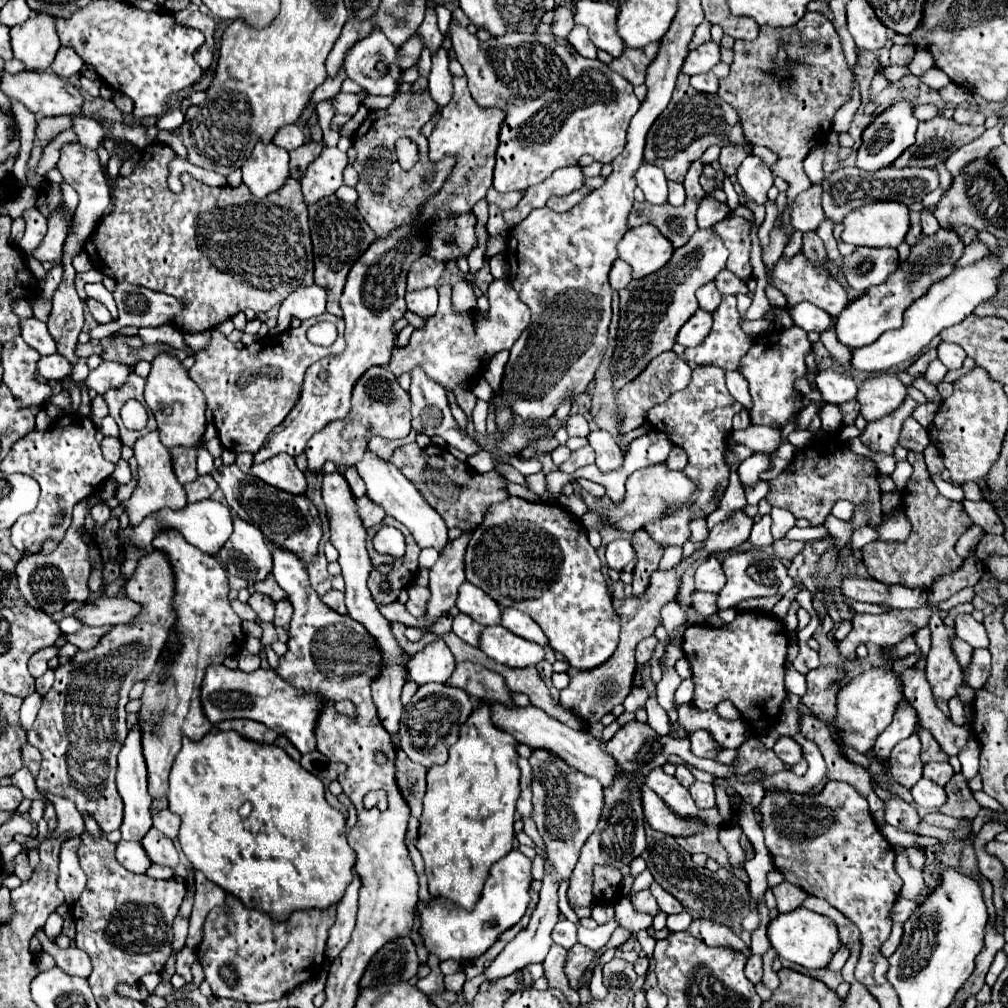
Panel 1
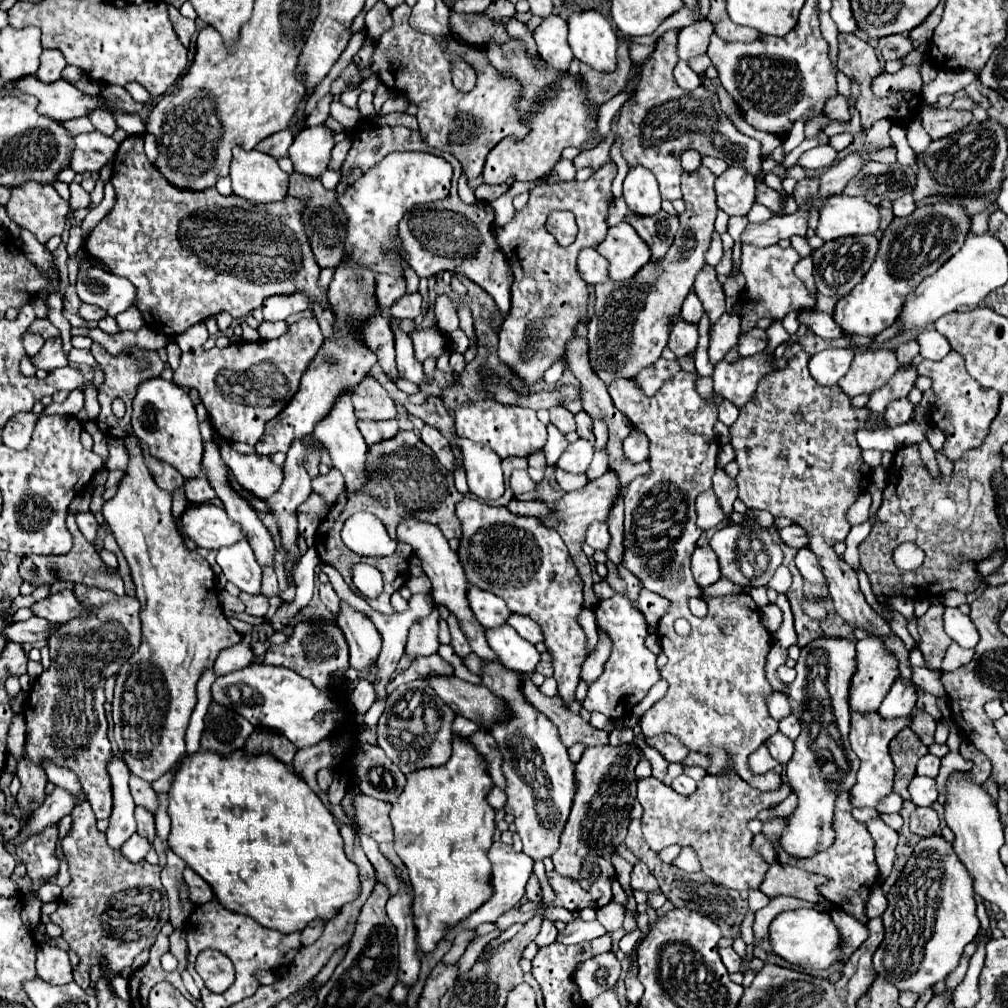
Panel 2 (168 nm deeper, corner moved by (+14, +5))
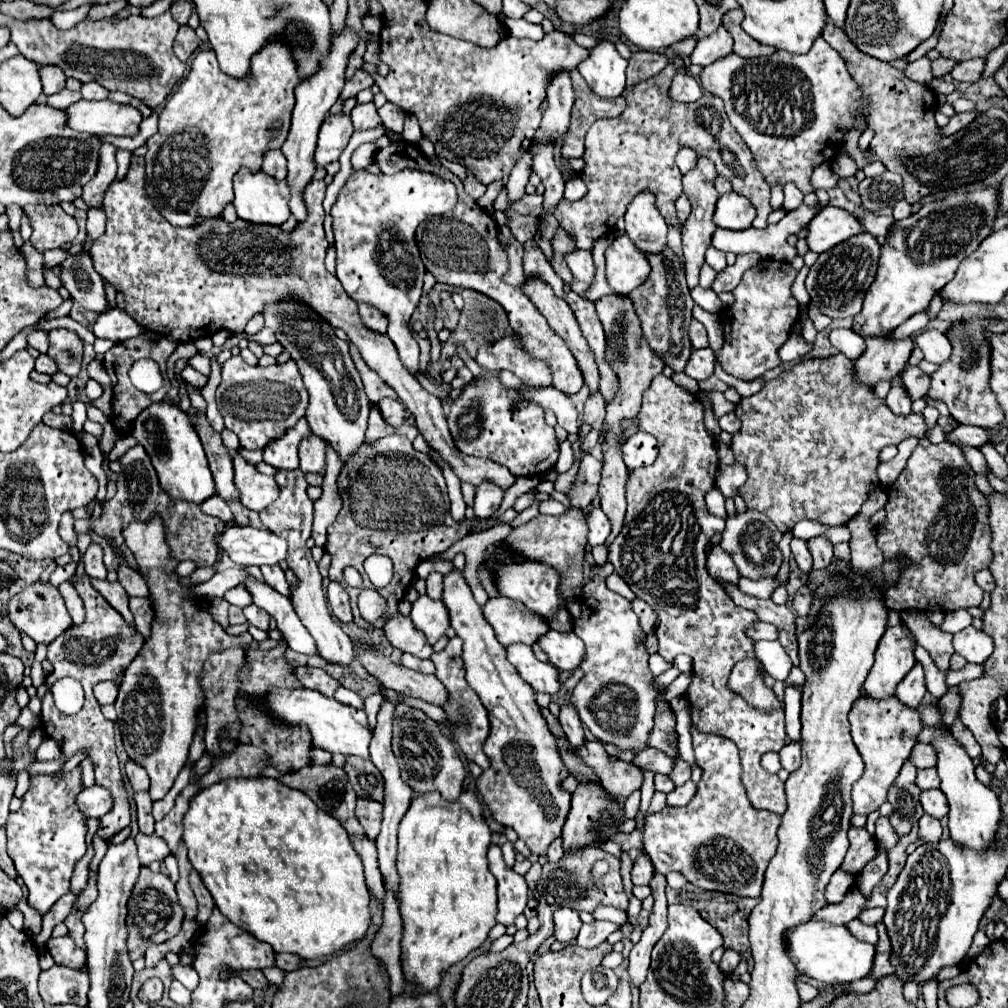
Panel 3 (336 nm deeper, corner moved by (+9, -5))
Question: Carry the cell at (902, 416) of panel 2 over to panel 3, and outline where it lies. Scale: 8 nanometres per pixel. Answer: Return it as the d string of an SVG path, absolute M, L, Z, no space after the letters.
M895 376L895 380L891 380L891 390L889 390L885 402L887 402L887 406L895 414L901 414L901 416L911 414L911 398L907 396L907 392L905 392L899 376Z

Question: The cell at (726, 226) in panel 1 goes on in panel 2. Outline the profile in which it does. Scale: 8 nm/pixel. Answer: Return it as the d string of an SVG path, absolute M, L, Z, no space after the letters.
M714 232L712 234L712 244L710 244L710 250L706 252L706 262L710 266L718 266L724 258L724 250L722 250L722 240L720 240L720 234Z

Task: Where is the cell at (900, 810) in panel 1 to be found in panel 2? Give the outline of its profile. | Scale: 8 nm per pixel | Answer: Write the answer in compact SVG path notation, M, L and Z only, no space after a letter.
M878 712L874 714L852 714L852 726L850 726L850 746L860 758L860 770L858 770L858 782L850 790L850 802L852 806L868 806L876 808L882 798L892 794L892 784L894 784L894 764L888 754L888 744L898 734L900 728L910 726L910 718L898 718L894 722L882 722L878 718Z

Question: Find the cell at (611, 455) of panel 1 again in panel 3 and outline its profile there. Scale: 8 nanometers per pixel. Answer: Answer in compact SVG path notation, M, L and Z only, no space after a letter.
M595 392L587 398L585 402L585 412L583 412L583 422L589 424L591 428L595 430L601 430L601 424L603 424L603 416L605 416L605 398L601 396L601 392Z

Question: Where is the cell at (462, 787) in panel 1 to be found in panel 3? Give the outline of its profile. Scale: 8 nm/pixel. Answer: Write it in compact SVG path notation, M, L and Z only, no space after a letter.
M431 792L413 798L399 824L397 900L403 920L401 968L405 980L419 988L419 994L435 992L441 972L479 948L495 926L497 880L487 866L491 830L481 812L483 808L471 792L463 792L455 804L447 804Z

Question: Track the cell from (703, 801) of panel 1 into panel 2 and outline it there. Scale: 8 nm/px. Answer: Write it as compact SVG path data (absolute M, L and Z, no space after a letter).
M680 774L678 778L672 780L672 788L674 788L678 794L682 794L682 796L690 796L690 794L696 792L696 782L694 782L692 778Z

